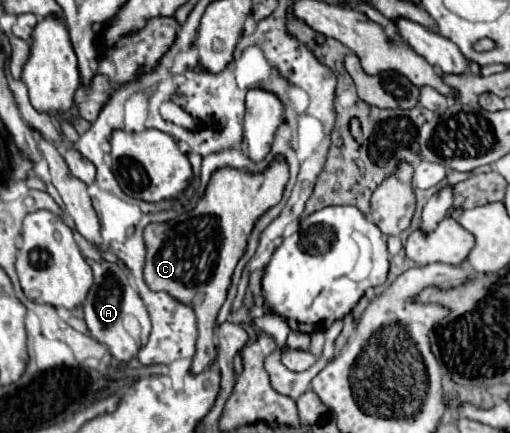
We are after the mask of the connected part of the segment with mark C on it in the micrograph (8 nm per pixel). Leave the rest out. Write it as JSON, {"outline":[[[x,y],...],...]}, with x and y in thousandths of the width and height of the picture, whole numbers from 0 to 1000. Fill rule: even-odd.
{"outline":[[[551,360],[539,365],[512,406],[484,406],[484,397],[437,388],[437,397],[422,397],[422,406],[414,406],[402,453],[386,467],[382,485],[324,517],[292,517],[280,531],[288,573],[280,619],[284,656],[300,674],[327,674],[386,725],[390,785],[375,845],[375,859],[382,864],[406,855],[425,827],[422,739],[445,688],[461,614],[480,587],[500,513],[551,462],[563,416],[567,388]]]}

